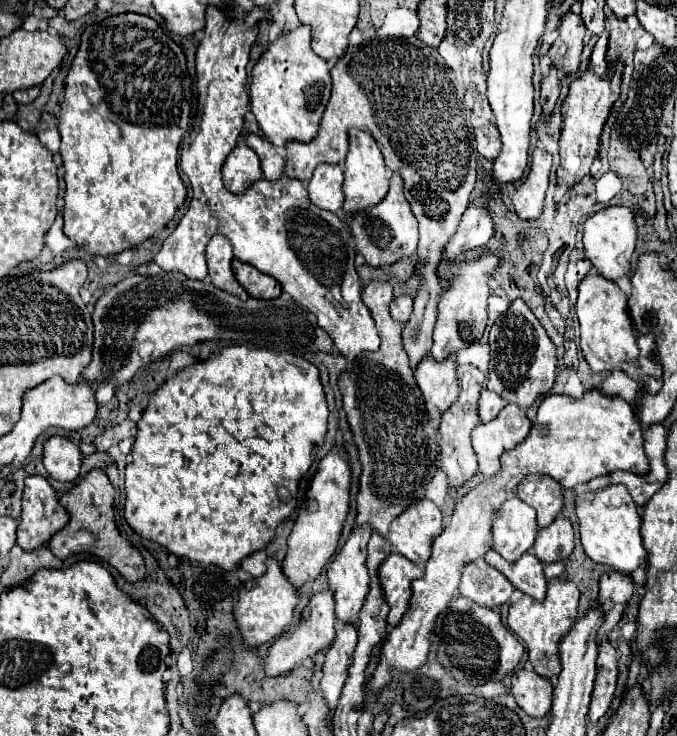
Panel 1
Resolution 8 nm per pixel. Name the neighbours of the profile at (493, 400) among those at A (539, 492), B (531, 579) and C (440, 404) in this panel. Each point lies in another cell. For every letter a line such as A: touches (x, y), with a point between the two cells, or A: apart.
A: apart
B: apart
C: apart

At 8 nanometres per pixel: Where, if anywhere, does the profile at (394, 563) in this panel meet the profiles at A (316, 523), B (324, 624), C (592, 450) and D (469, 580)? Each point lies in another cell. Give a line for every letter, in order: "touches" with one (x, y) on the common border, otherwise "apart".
A: apart
B: apart
C: touches (410, 596)
D: apart

